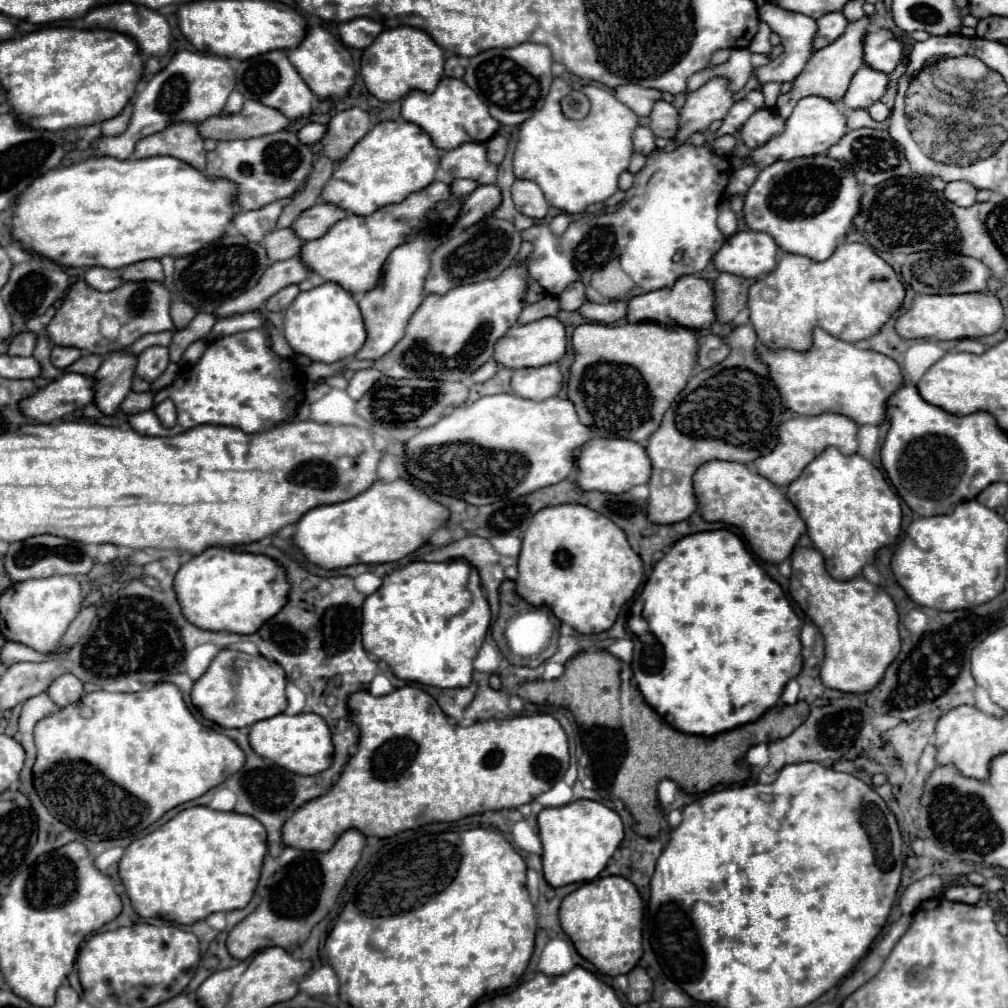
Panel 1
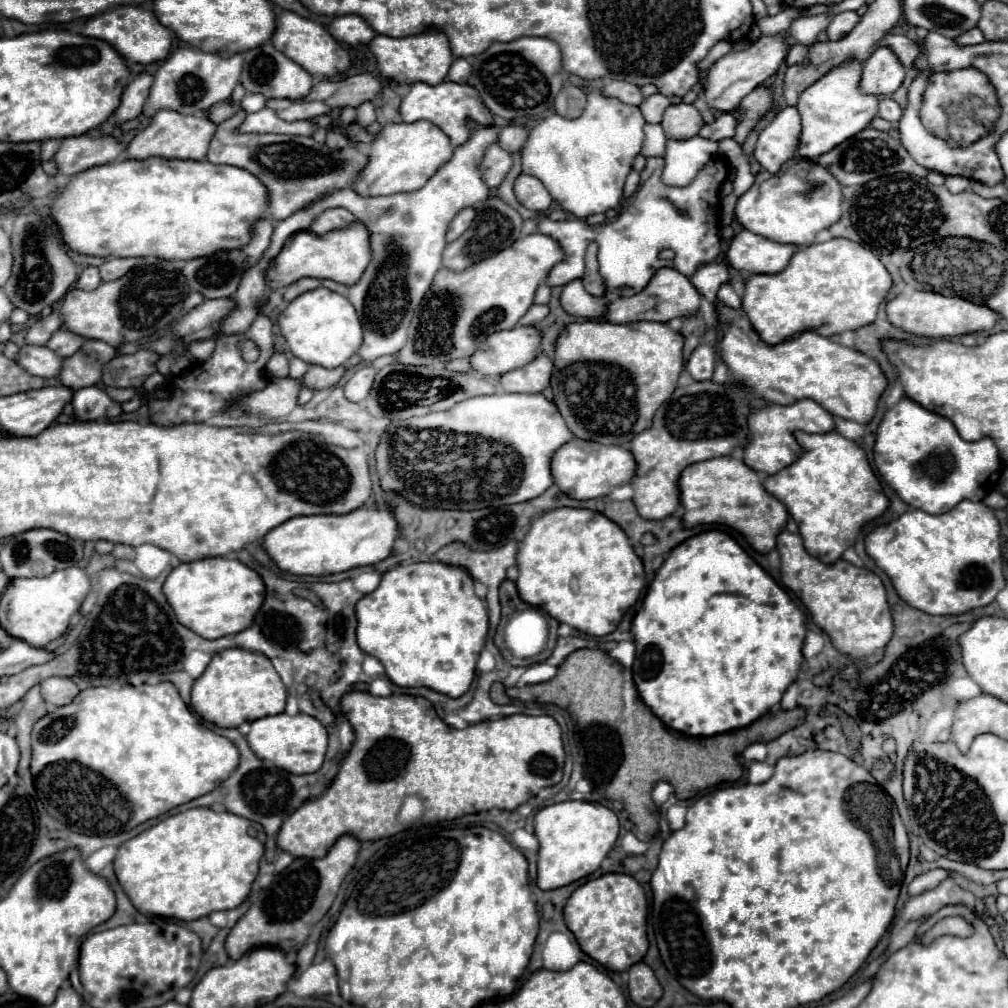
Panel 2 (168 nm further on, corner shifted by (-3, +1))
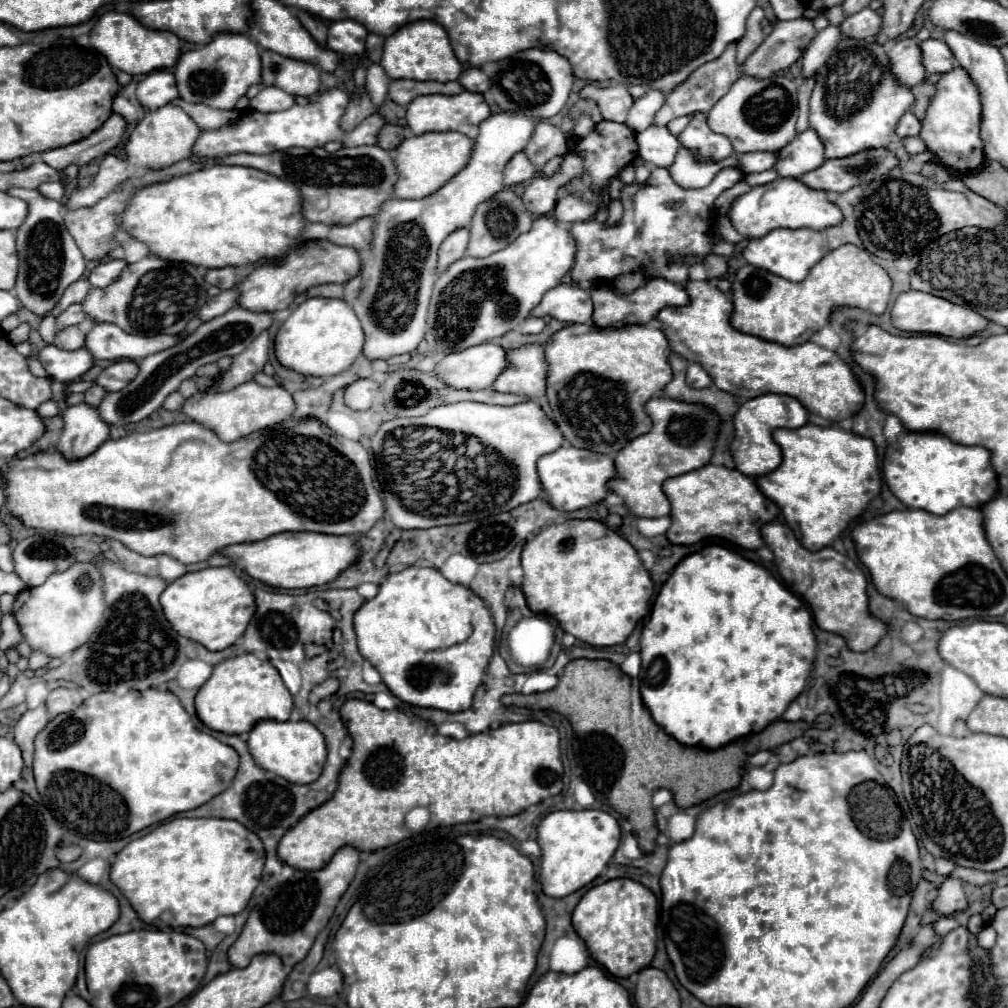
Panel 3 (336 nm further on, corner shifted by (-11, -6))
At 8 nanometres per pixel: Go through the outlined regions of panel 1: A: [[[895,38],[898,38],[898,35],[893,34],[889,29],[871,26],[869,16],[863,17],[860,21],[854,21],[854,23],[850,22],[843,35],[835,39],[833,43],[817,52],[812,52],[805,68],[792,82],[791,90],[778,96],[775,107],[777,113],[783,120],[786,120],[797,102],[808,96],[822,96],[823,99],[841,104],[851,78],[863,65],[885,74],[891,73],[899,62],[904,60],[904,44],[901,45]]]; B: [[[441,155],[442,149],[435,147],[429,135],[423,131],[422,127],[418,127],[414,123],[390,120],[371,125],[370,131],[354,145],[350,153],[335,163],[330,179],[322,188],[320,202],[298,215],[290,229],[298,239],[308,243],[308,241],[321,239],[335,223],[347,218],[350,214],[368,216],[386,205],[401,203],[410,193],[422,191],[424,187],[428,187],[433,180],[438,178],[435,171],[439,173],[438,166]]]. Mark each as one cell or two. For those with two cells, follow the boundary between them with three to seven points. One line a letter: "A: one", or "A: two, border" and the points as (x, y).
A: two, border (872, 26), (862, 37), (861, 50), (864, 64)
B: two, border (320, 202), (333, 203), (350, 213)

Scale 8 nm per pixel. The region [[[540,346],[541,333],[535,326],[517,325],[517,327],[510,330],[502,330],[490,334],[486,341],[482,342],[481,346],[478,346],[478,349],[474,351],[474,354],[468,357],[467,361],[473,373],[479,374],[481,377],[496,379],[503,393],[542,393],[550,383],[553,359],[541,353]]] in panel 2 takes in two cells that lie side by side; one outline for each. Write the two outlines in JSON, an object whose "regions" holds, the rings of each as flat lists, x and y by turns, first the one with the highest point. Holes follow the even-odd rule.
{"regions":[[[517,325,510,330,497,331,490,334,486,341,482,342,481,346,474,351,472,356,469,356,471,371,481,377,496,379,501,374,506,374,510,370,514,370,525,366,528,362,534,361,541,353,541,333,535,326]],[[540,353,534,361,496,378,503,393,542,393,549,386,553,359]]]}

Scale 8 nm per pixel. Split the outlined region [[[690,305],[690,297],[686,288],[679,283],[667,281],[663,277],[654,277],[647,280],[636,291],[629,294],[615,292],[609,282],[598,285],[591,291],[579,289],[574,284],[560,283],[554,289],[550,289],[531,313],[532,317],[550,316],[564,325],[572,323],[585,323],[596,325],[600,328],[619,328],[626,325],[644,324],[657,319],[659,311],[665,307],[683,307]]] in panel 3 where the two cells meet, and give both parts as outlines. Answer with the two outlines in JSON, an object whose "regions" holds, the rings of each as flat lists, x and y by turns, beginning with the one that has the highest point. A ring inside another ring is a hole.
{"regions":[[[654,277,647,280,642,287,629,294,615,292,609,282,603,283,603,285,598,285,598,288,591,290,591,297,593,297,594,304,592,323,600,328,619,328,632,325,632,323,648,323,657,319,659,311,662,311,665,307,690,305,690,297,685,286,667,281,663,277]],[[560,283,550,289,531,313,532,317,550,316,564,325,572,323,591,324,594,314,591,291,579,289,574,284]]]}

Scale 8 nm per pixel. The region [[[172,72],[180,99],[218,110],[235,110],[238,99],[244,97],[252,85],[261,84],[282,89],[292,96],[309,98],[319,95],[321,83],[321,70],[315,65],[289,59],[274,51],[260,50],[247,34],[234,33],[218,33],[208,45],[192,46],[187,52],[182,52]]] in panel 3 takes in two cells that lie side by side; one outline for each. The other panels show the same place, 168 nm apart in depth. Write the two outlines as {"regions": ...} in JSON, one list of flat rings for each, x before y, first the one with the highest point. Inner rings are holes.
{"regions":[[[218,33,203,46,192,46,179,55,172,68,179,98,186,103,204,104,211,109,235,110,235,105,252,85,261,84,261,52,247,34]],[[274,51,261,52,261,86,277,88,292,96,319,95,321,70,315,65,289,59]]]}

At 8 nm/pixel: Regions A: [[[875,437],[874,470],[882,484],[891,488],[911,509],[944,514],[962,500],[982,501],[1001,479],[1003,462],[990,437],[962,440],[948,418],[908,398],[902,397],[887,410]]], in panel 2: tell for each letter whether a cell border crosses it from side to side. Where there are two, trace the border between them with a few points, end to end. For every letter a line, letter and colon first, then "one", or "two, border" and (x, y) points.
A: one

